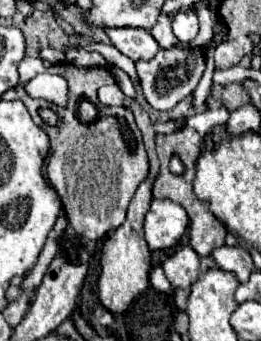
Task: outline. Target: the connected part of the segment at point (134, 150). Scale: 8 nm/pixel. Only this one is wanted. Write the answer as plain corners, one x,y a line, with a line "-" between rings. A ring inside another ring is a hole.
26,56
20,62
18,72
20,72
20,84
16,86
18,98
26,104
32,120
36,124
40,124
40,127
50,134
50,144
54,148
54,154
46,166
46,172
48,172
48,178
62,200
62,206
68,214
68,222
84,240
96,242
102,236
116,230
124,222
128,202
132,200
138,184
148,174
148,158
146,158
146,150
140,142
140,136
136,136
136,144
130,146
122,134
122,118
124,116
120,116
120,110
106,108
96,98
96,90
104,84
114,84
114,76
108,68
76,68
68,62
46,68
40,58
30,58
30,56
-
38,72
60,74
68,80
70,100
68,100
66,108
59,111
57,107
43,99
26,96
26,92
22,90
22,84
26,80
30,80
32,76
36,76
-
80,100
90,100
98,108
98,118
94,122
84,124
78,118
76,110
78,110
-
41,107
54,109
60,116
60,126
52,127
46,124
44,118
38,114

